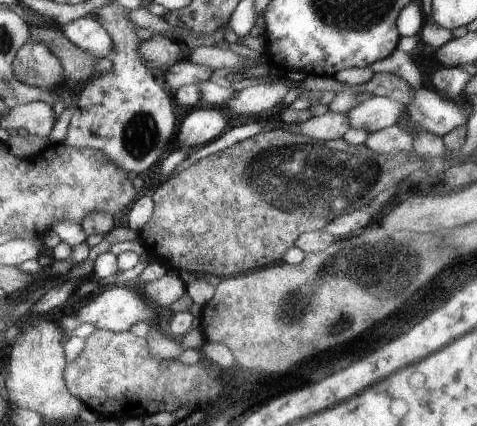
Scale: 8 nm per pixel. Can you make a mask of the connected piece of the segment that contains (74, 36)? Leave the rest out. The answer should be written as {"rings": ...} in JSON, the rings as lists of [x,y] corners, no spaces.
{"rings":[[[89,16],[79,17],[60,28],[67,40],[91,56],[110,56],[112,40],[107,31]]]}

